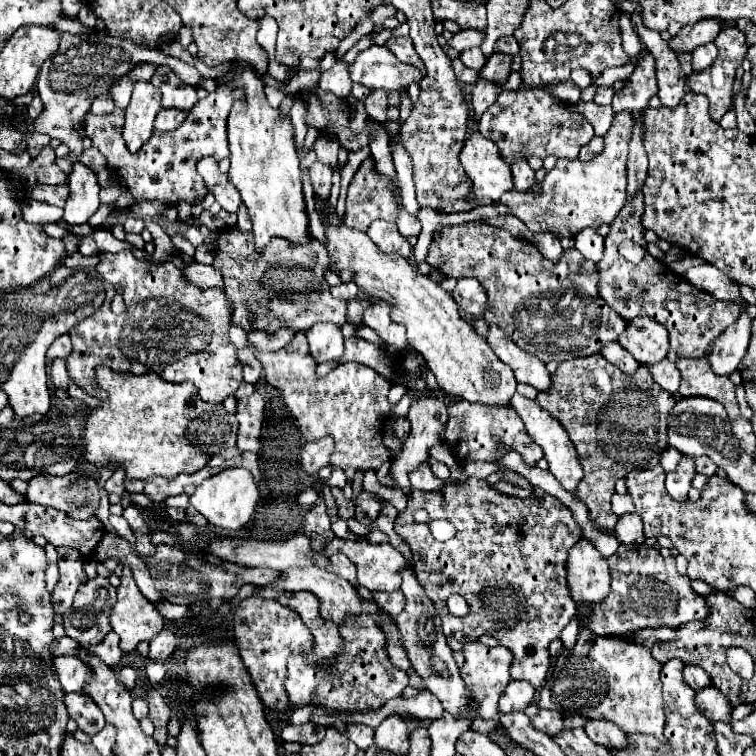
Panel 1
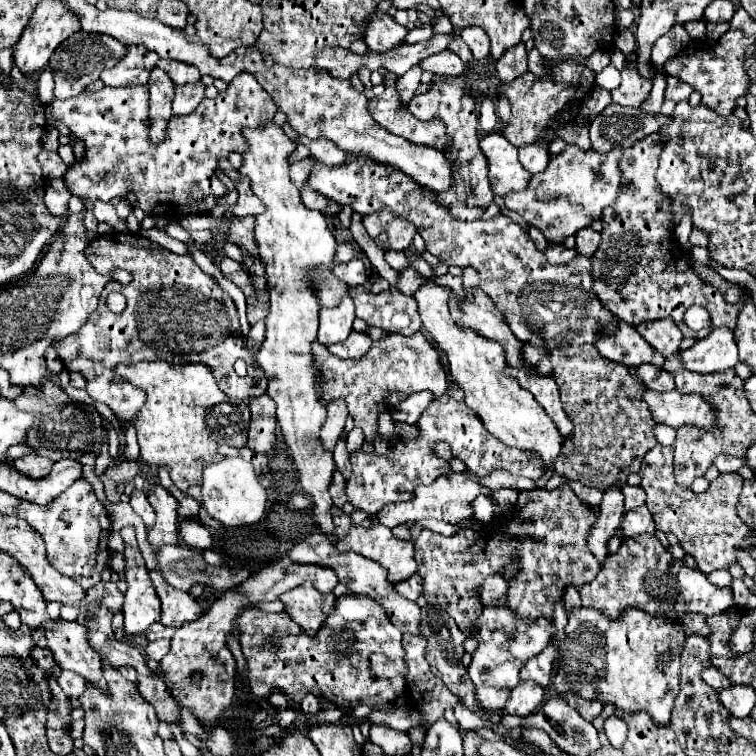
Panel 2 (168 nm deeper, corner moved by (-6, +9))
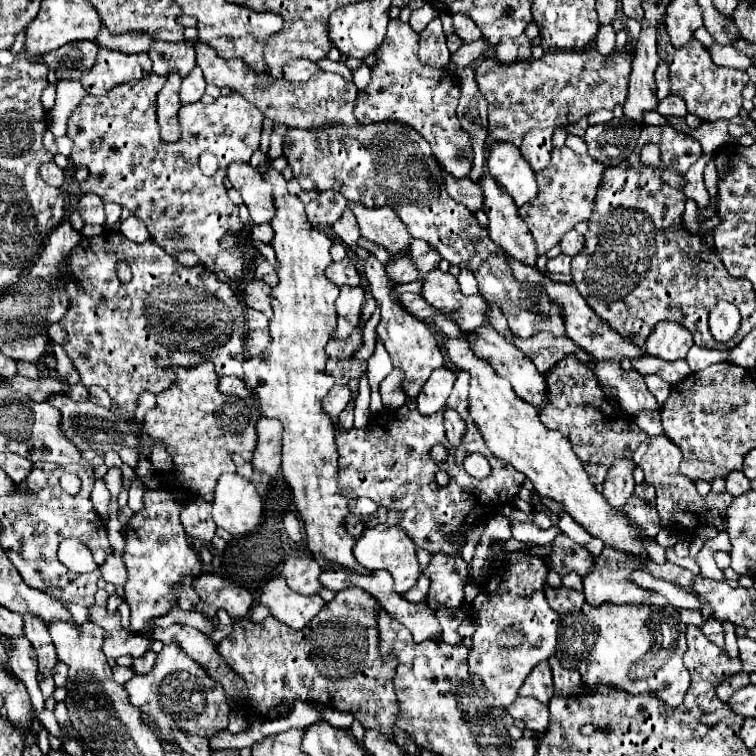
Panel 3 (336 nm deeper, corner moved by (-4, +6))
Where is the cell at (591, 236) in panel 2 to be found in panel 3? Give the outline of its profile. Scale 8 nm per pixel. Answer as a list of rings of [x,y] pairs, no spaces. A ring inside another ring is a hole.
[[[569,231],[569,233],[565,233],[565,235],[561,237],[559,247],[561,247],[561,253],[565,253],[565,255],[569,255],[569,257],[575,257],[575,255],[581,251],[583,243],[585,243],[583,235],[579,235],[577,231]]]

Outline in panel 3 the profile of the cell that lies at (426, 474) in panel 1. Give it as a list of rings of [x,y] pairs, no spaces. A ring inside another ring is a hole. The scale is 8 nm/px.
[[[459,371],[457,373],[457,381],[453,387],[451,397],[447,399],[447,407],[455,409],[465,421],[467,421],[467,435],[463,437],[463,443],[459,449],[449,449],[447,447],[447,461],[437,465],[433,463],[433,459],[429,457],[429,451],[433,445],[437,443],[447,443],[445,441],[445,427],[443,427],[443,409],[433,413],[433,415],[421,415],[415,399],[409,399],[395,411],[383,411],[377,417],[371,417],[369,423],[363,429],[353,427],[351,431],[343,431],[339,429],[339,421],[333,419],[335,425],[335,441],[337,441],[337,449],[339,449],[339,483],[345,487],[345,491],[353,497],[369,497],[373,499],[379,507],[387,507],[387,509],[399,509],[403,511],[403,519],[411,521],[411,539],[419,549],[425,549],[431,555],[457,555],[459,553],[459,545],[453,543],[453,537],[459,537],[459,541],[463,543],[467,537],[467,531],[481,521],[483,517],[491,517],[495,507],[505,505],[509,501],[513,501],[519,493],[519,489],[525,483],[525,475],[521,475],[519,471],[515,471],[513,465],[507,463],[507,467],[503,467],[503,461],[497,459],[495,455],[487,453],[485,441],[477,429],[475,423],[471,423],[469,419],[469,373],[467,371]],[[469,453],[485,453],[489,455],[491,463],[493,463],[493,473],[489,477],[485,477],[483,481],[477,481],[473,477],[469,477],[463,469],[463,457],[467,457]],[[441,469],[449,469],[449,483],[445,487],[437,485],[435,481],[435,473]]]

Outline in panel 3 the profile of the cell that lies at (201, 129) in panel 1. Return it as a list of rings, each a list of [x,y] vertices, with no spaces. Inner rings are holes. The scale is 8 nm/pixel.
[[[151,73],[145,79],[129,81],[113,87],[103,97],[91,97],[87,95],[81,99],[81,103],[73,109],[73,113],[67,119],[67,135],[75,141],[71,161],[83,163],[89,169],[89,177],[79,183],[79,189],[83,193],[97,193],[103,203],[115,201],[123,207],[127,207],[135,217],[139,217],[147,229],[151,241],[155,241],[159,247],[163,247],[171,257],[179,257],[183,251],[193,251],[201,265],[209,271],[225,271],[231,279],[243,277],[245,271],[245,257],[239,249],[225,251],[219,247],[219,241],[225,233],[233,233],[235,239],[241,239],[241,233],[245,231],[245,223],[237,215],[237,205],[231,203],[227,197],[227,189],[223,185],[227,165],[233,161],[249,161],[251,155],[259,149],[259,135],[261,135],[261,123],[265,115],[257,111],[249,101],[245,101],[237,93],[221,95],[215,103],[205,105],[201,101],[183,105],[180,109],[179,119],[181,127],[181,139],[175,143],[167,143],[159,135],[159,123],[157,123],[157,95],[159,89],[165,85],[165,77]],[[203,151],[213,151],[213,155],[219,159],[219,171],[213,177],[205,177],[199,169],[199,155]],[[181,227],[181,237],[167,237],[167,231],[173,231]]]

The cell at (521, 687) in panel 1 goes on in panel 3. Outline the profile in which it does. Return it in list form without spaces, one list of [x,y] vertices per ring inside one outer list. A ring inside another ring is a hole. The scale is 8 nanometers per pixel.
[[[517,697],[515,703],[507,707],[507,713],[525,725],[525,729],[531,729],[537,735],[543,735],[549,727],[549,709],[543,703],[537,703],[535,699],[521,699]]]

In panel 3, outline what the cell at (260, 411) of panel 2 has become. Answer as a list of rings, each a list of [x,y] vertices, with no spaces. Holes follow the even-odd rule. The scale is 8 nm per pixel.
[[[261,417],[257,423],[257,449],[253,455],[253,467],[277,477],[281,473],[281,423],[277,419]]]

